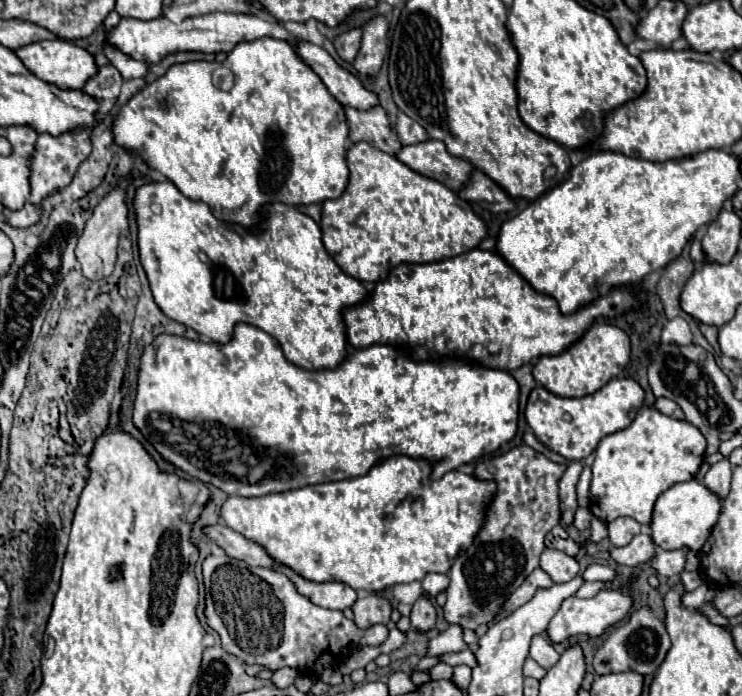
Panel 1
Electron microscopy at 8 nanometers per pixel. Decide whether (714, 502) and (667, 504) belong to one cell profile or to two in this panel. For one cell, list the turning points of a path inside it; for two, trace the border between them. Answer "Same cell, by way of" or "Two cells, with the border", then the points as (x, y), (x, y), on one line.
Same cell, by way of (688, 505), (668, 503)

